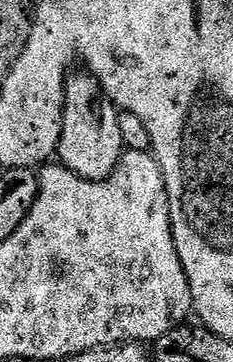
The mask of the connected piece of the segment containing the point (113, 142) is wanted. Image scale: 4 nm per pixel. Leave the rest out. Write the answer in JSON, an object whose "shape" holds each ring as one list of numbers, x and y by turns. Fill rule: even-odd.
{"shape":[[89,73,71,74,66,81,66,96,62,102,62,132,57,158,61,166,88,181,102,183,122,160,122,123,120,112,104,93,101,85]]}

